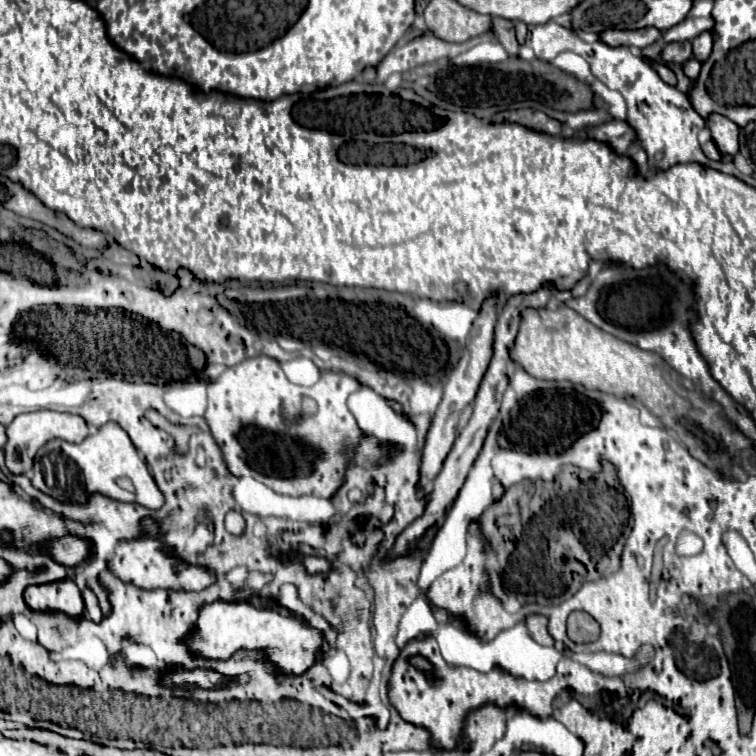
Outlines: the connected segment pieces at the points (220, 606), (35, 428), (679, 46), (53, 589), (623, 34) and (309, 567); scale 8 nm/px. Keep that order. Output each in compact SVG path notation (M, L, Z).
M214 600L202 604L194 628L184 636L188 652L206 660L228 660L238 650L262 650L266 660L280 668L284 676L300 676L320 656L324 632L314 628L306 618L284 612L276 606L256 606L252 602L226 602Z
M38 410L38 412L16 416L14 422L10 426L6 426L6 436L8 436L8 440L6 440L4 448L2 448L6 468L12 474L30 474L36 452L48 440L60 438L60 440L66 440L66 442L72 442L72 444L80 444L88 436L88 424L84 424L84 420L80 416L62 414L62 412L54 412L54 410Z
M672 42L664 46L662 58L666 64L684 64L692 56L692 42Z
M72 580L28 586L24 592L24 600L36 612L62 612L70 618L84 616L84 600Z
M640 28L640 30L608 30L602 34L602 40L610 46L636 46L646 48L654 44L662 36L656 28Z
M296 556L308 574L320 574L320 572L328 572L332 566L326 558L320 558L320 556Z

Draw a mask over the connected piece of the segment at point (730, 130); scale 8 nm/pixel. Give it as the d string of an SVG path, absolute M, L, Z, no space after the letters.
M710 116L708 128L710 128L712 138L714 138L714 142L722 154L730 154L730 156L738 154L738 150L740 150L740 146L738 146L740 128L736 124L732 124L724 116Z

